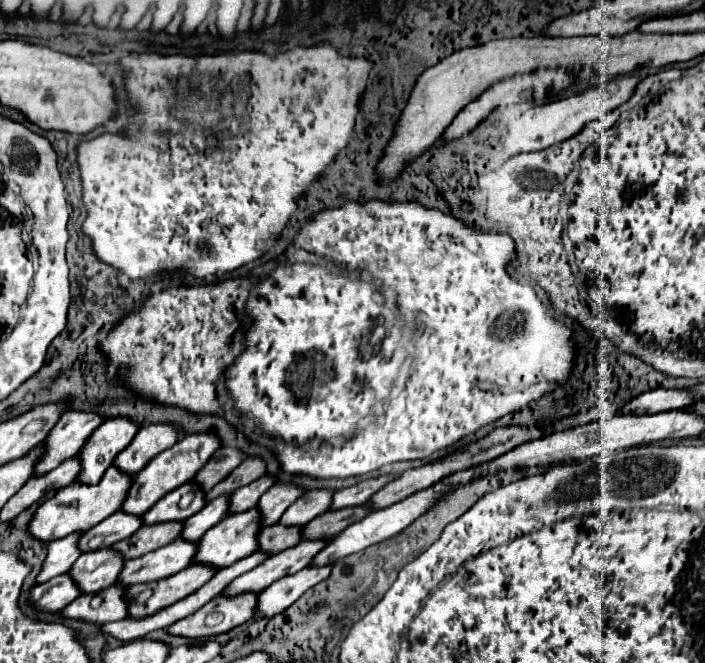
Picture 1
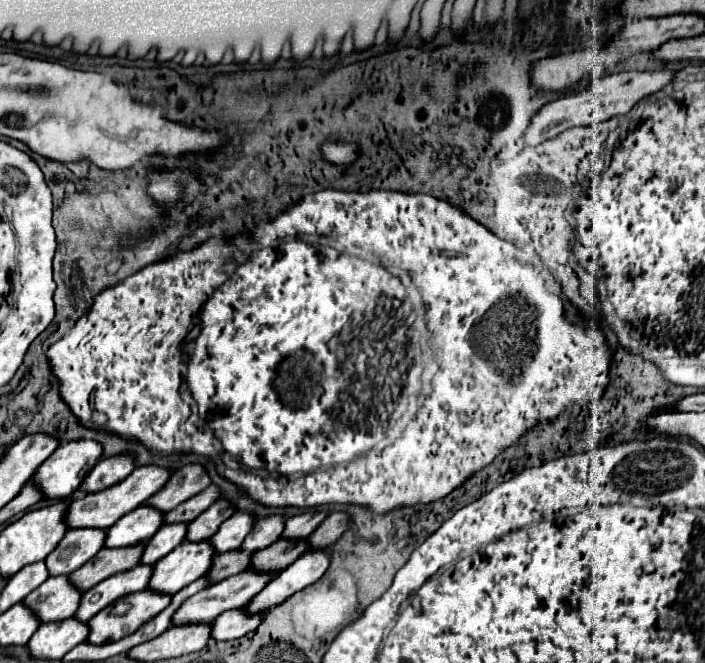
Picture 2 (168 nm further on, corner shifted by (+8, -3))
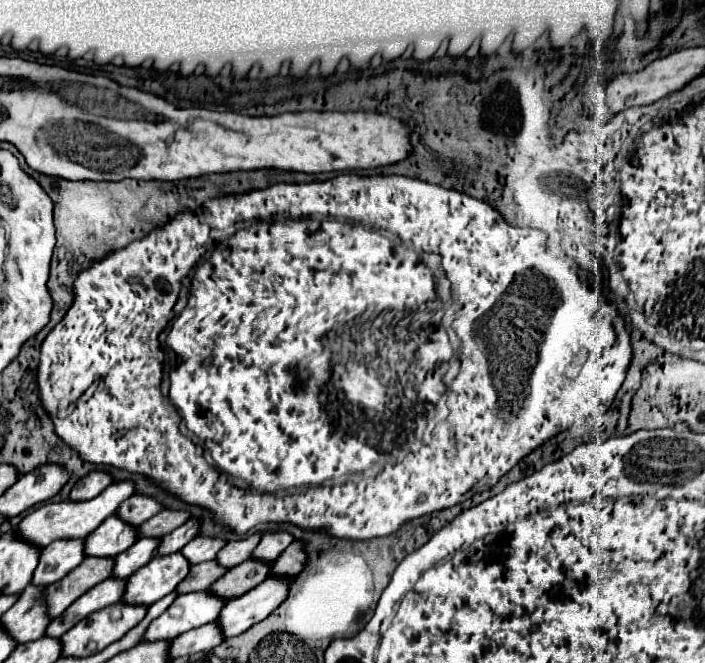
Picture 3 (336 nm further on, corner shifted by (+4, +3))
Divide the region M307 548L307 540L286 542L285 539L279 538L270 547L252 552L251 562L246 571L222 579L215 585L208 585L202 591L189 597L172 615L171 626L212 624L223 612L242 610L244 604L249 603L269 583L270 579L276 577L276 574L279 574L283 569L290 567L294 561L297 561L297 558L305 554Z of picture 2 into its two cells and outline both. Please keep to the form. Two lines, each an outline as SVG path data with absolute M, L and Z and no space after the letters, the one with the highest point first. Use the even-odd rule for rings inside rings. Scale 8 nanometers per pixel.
M279 538L270 547L252 552L248 568L258 574L279 574L304 555L307 548L307 540L286 542L285 539Z
M247 568L243 573L222 579L215 585L208 585L177 608L172 615L171 626L212 624L223 612L242 610L244 604L249 603L273 577L276 577L276 574L258 574L255 570Z

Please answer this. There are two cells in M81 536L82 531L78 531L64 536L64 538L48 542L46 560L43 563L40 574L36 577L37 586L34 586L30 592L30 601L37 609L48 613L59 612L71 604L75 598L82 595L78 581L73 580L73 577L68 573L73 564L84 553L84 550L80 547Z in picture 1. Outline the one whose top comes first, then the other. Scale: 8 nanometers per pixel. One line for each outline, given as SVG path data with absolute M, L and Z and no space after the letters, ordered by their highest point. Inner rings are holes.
M78 531L64 536L64 538L48 542L47 557L40 574L36 577L36 583L47 582L55 576L69 572L73 564L84 553L80 547L81 536L82 531Z
M69 573L51 578L47 582L37 583L30 592L31 603L41 611L59 612L82 595L78 581Z

